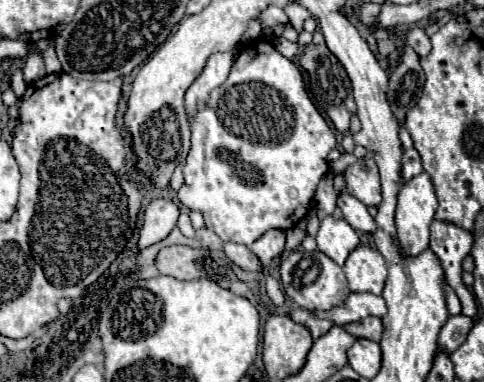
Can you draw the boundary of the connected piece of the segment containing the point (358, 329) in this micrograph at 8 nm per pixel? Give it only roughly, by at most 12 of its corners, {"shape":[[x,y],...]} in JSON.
{"shape":[[366,317],[344,327],[354,337],[378,341],[382,319]]}

